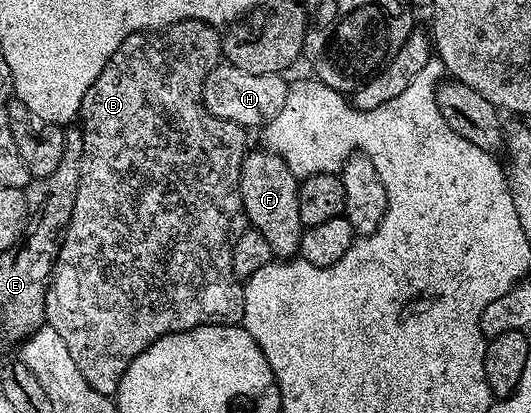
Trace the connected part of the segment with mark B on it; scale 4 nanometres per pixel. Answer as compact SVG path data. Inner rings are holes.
M192 18L176 22L163 30L142 32L127 36L119 48L107 60L87 94L83 96L79 115L79 129L83 136L83 156L81 157L81 179L75 196L75 208L71 212L65 241L53 263L49 288L45 291L45 322L67 344L67 352L83 372L83 380L95 388L95 392L116 395L117 385L127 372L131 360L139 356L155 340L168 334L178 334L184 330L194 330L196 326L236 326L245 316L245 288L242 279L233 273L233 247L229 239L228 225L241 208L241 169L247 153L245 146L246 127L234 122L208 120L201 122L203 115L203 88L210 72L222 61L222 31L212 22L200 22Z

